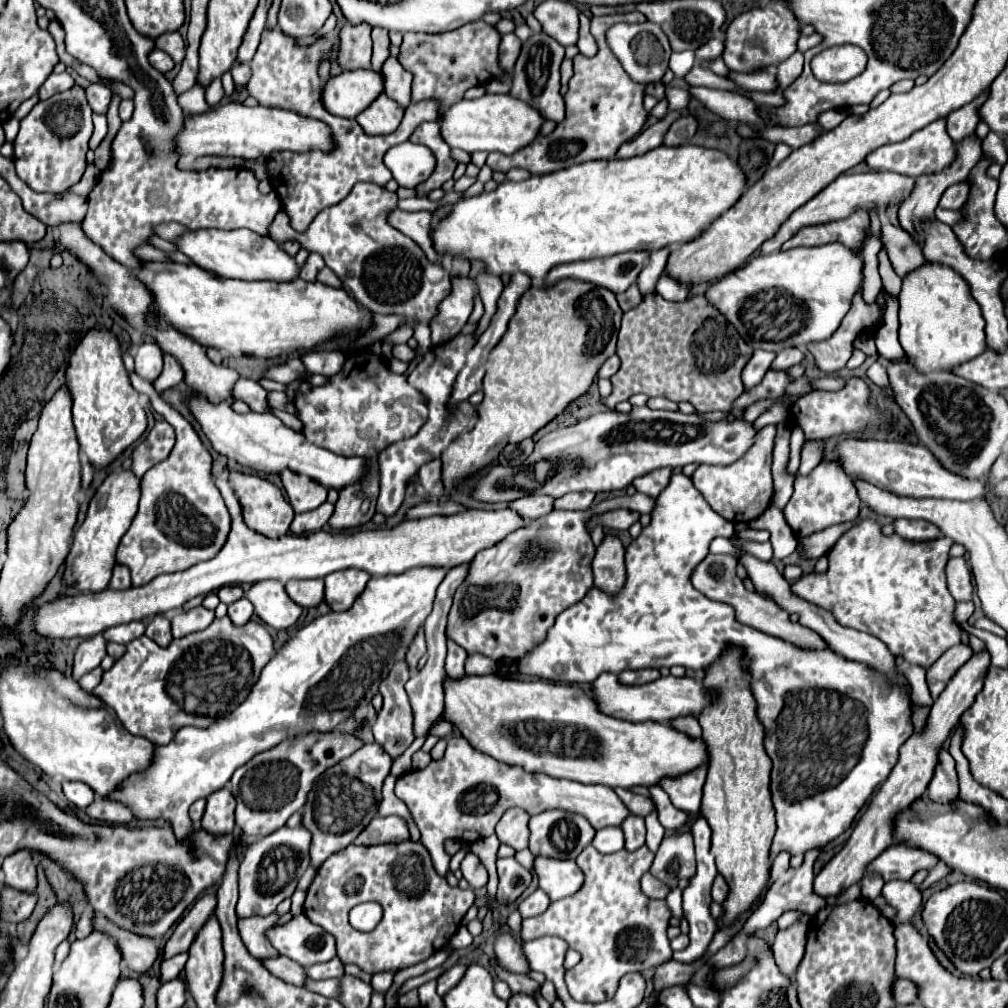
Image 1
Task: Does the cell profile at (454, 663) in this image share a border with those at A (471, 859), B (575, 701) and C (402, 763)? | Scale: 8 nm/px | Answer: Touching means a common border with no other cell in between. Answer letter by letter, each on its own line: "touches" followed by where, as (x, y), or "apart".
A: apart
B: touches (454, 677)
C: apart

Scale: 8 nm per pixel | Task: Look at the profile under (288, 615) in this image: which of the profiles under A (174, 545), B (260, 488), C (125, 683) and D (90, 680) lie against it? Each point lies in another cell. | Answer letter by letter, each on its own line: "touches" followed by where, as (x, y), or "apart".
A: apart
B: apart
C: touches (273, 643)
D: apart

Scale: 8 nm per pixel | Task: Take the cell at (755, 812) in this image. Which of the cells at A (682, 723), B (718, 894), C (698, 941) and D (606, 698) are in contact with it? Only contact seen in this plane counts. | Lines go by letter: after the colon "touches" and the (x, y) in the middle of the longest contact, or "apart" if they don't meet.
A: touches (700, 726)
B: touches (727, 885)
C: touches (710, 843)
D: touches (709, 698)

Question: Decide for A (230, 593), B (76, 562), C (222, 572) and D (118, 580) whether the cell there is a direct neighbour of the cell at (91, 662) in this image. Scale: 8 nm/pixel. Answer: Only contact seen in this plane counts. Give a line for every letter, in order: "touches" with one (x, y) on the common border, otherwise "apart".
A: apart
B: apart
C: touches (94, 635)
D: apart

